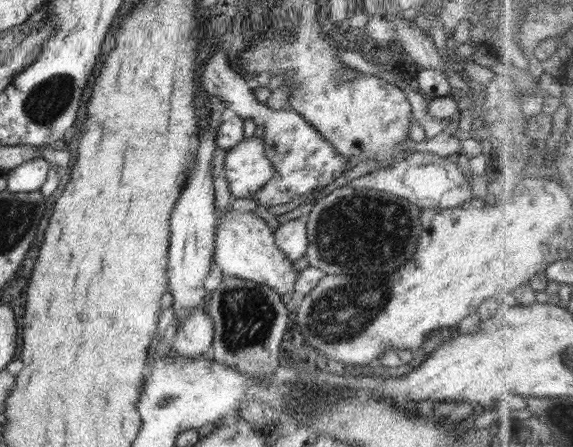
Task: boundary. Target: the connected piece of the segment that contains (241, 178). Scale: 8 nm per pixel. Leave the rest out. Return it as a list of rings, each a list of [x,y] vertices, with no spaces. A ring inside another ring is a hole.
[[[244,137],[226,151],[224,173],[235,198],[252,198],[274,174],[274,165],[266,158],[260,138]]]

